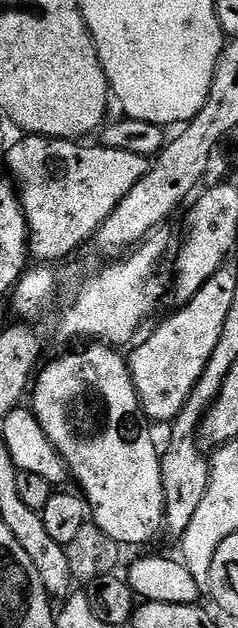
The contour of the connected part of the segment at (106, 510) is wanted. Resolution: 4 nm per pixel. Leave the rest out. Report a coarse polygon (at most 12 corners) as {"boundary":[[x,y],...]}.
{"boundary":[[126,357],[36,373],[31,407],[92,523],[122,546],[165,518],[159,444]]}

